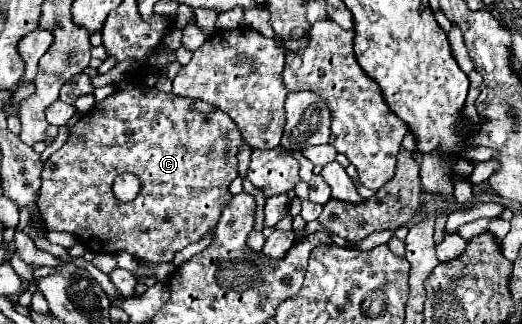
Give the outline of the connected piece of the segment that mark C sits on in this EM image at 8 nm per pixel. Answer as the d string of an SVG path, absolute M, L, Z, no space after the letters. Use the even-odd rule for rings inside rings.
M137 88L115 90L103 102L95 104L91 112L69 128L67 142L47 160L41 172L41 196L37 204L47 230L73 234L95 254L127 252L135 260L149 264L171 262L175 252L199 242L217 224L223 206L231 200L229 184L237 178L237 152L243 140L229 114L221 110L201 114L191 104L189 98L155 88L145 94ZM123 172L131 172L141 180L139 196L127 204L119 202L111 192L113 178Z

